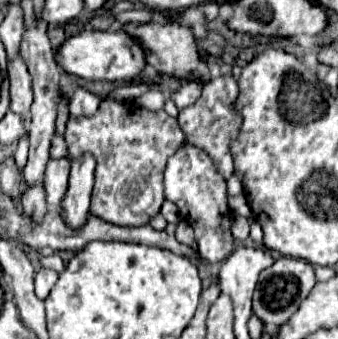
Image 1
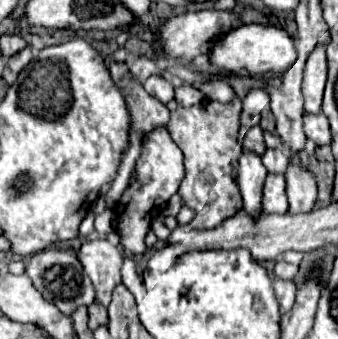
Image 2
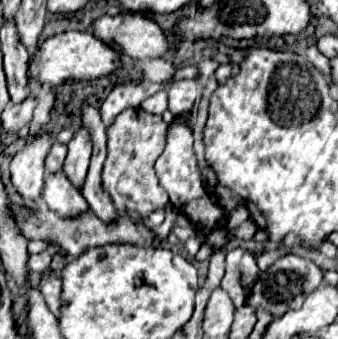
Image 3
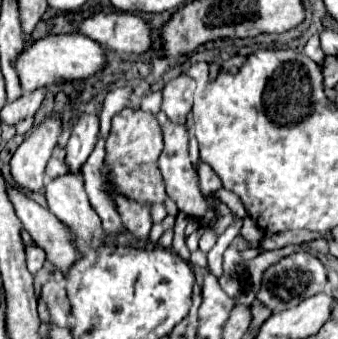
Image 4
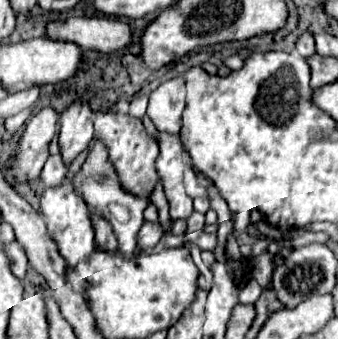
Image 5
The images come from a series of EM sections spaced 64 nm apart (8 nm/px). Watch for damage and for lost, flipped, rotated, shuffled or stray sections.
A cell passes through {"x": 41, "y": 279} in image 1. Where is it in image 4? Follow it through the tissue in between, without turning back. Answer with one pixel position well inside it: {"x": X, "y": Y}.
{"x": 54, "y": 295}

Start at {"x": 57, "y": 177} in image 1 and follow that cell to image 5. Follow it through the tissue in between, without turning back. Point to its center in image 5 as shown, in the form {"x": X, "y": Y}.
{"x": 68, "y": 222}

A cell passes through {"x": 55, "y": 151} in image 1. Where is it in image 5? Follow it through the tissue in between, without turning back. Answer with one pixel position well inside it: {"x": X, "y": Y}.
{"x": 55, "y": 174}

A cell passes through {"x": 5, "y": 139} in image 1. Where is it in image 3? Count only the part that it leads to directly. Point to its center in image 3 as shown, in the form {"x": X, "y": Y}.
{"x": 14, "y": 117}

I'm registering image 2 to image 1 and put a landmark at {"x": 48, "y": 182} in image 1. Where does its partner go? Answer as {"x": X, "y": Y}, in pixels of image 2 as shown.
{"x": 283, "y": 189}

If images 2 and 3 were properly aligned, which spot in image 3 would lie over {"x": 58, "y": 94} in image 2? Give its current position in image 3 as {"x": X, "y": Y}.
{"x": 285, "y": 101}

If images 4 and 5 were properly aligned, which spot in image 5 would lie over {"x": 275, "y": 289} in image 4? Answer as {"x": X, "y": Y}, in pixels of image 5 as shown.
{"x": 284, "y": 285}

